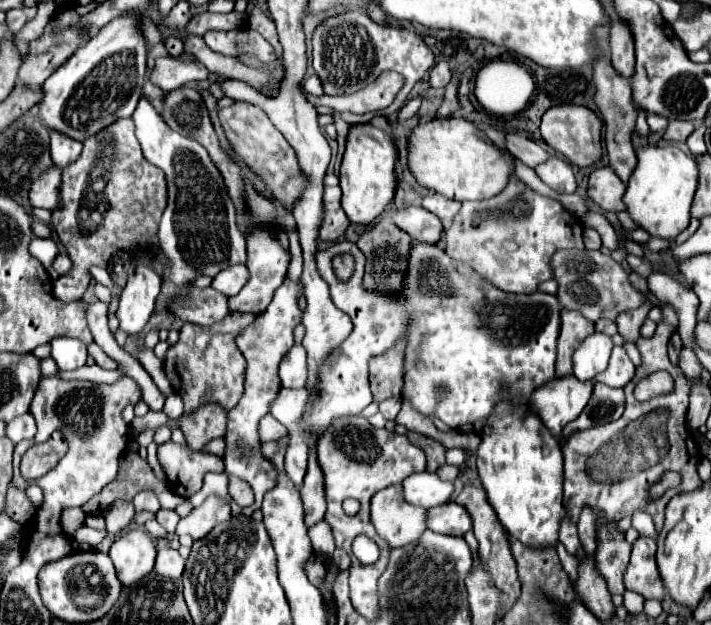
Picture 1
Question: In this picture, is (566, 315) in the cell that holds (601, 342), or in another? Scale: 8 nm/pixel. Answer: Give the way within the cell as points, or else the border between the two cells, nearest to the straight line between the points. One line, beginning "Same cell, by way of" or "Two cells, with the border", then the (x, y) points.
Two cells, with the border (573, 374), (572, 358), (574, 350), (577, 349), (579, 343), (585, 337), (588, 337), (596, 330)

